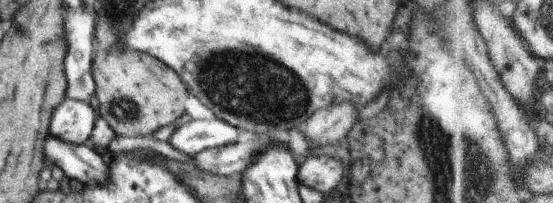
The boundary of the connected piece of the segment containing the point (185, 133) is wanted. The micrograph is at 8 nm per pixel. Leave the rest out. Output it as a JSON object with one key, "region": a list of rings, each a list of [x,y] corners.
{"region":[[[193,119],[176,128],[169,143],[191,157],[200,151],[227,145],[238,139],[239,129],[223,120]]]}

